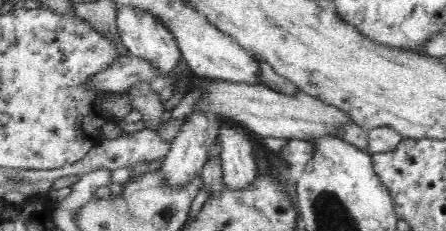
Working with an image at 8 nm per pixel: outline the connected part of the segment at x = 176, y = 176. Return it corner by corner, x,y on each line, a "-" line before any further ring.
193,110
185,118
177,137
170,143
169,153
163,158
166,182
187,182
202,170
217,142
218,123
214,115
199,110

